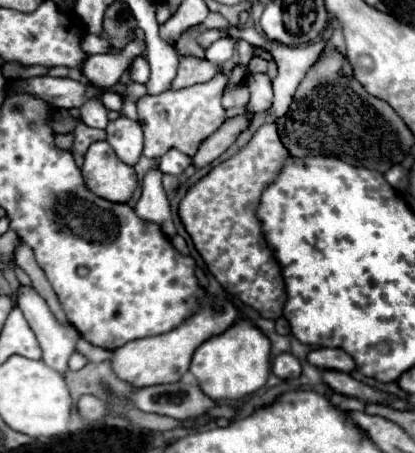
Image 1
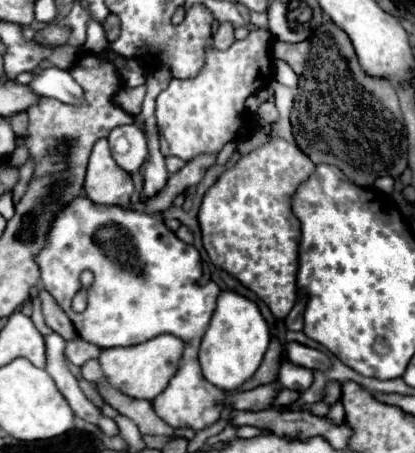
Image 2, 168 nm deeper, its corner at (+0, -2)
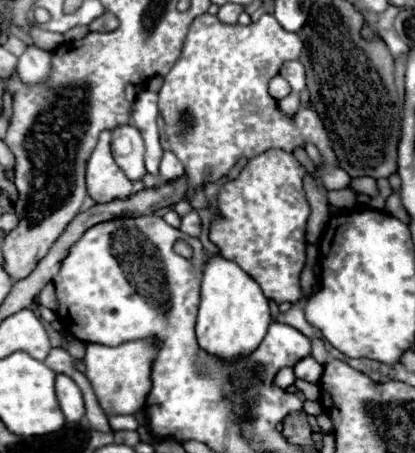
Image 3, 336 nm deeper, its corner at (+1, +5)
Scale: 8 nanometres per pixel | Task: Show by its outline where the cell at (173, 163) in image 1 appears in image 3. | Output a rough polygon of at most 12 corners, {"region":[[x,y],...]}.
{"region":[[172,151],[160,163],[160,179],[170,183],[184,173],[184,165]]}

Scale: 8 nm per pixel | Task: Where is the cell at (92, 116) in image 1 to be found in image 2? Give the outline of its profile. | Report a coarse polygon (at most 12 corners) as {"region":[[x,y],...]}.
{"region":[[61,68],[35,72],[33,94],[67,104],[83,100],[81,86]]}

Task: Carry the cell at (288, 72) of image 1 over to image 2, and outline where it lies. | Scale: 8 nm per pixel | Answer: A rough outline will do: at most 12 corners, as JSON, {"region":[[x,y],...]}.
{"region":[[271,138],[207,190],[203,246],[283,320],[297,302],[291,198],[315,164]]}

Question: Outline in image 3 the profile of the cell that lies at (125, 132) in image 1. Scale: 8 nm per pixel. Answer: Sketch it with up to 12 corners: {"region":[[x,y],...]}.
{"region":[[134,125],[112,129],[112,155],[130,181],[146,175]]}

